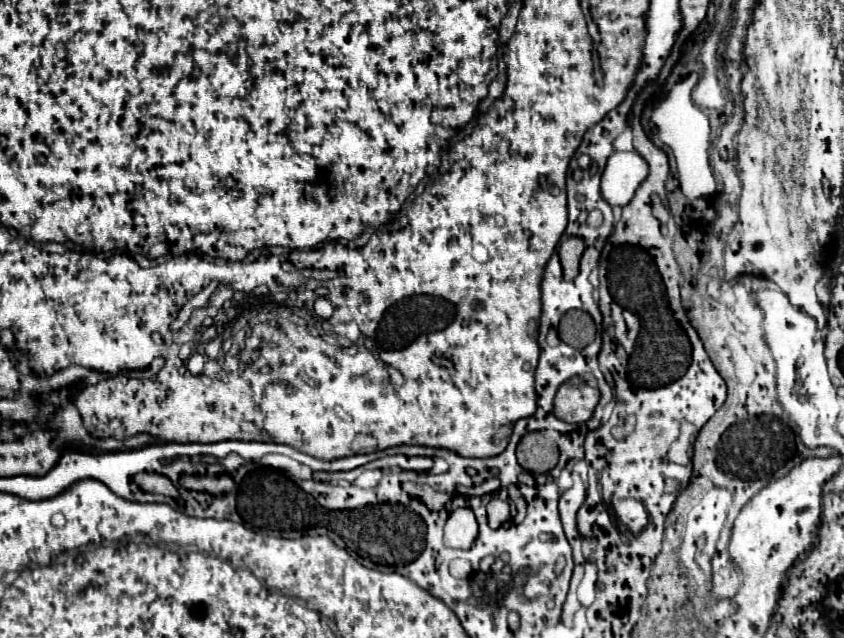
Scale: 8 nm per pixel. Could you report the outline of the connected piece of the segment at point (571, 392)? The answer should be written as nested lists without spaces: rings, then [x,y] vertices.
[[[567,383],[557,389],[553,401],[553,413],[565,423],[585,423],[599,401],[599,389],[593,387],[567,387]]]

